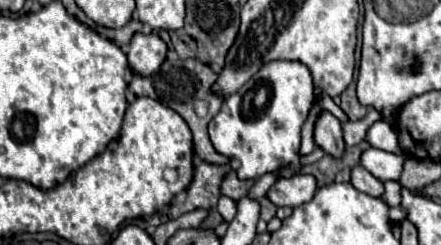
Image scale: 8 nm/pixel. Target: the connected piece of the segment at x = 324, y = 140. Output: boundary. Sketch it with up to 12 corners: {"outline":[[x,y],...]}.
{"outline":[[320,111],[314,141],[334,157],[344,151],[340,121]]}

